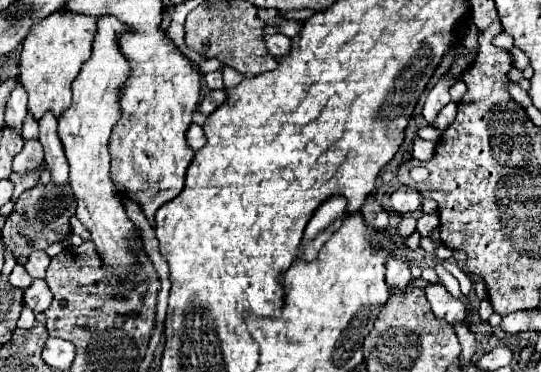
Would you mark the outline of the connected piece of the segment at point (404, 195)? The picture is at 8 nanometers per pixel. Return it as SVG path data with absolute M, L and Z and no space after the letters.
M399 186L393 194L391 194L391 206L397 214L405 216L405 214L411 214L419 208L421 204L421 198L419 198L419 192L415 188L409 188L409 186Z

